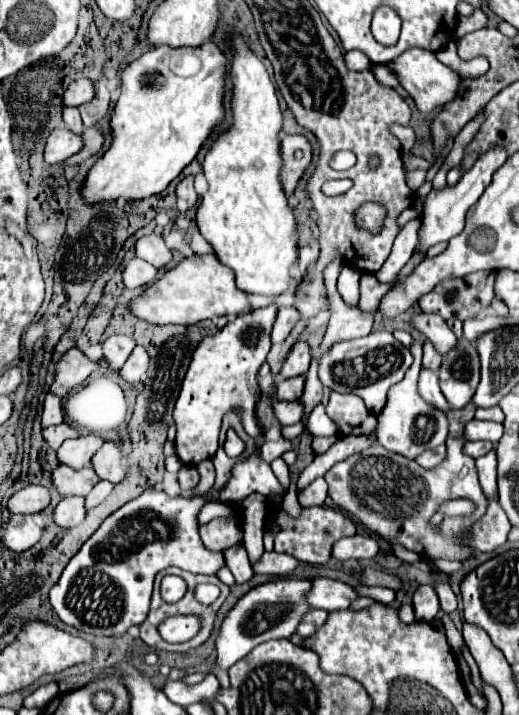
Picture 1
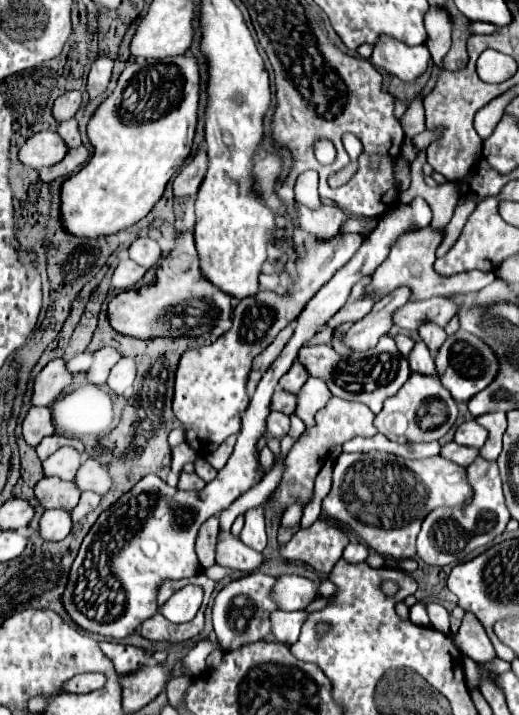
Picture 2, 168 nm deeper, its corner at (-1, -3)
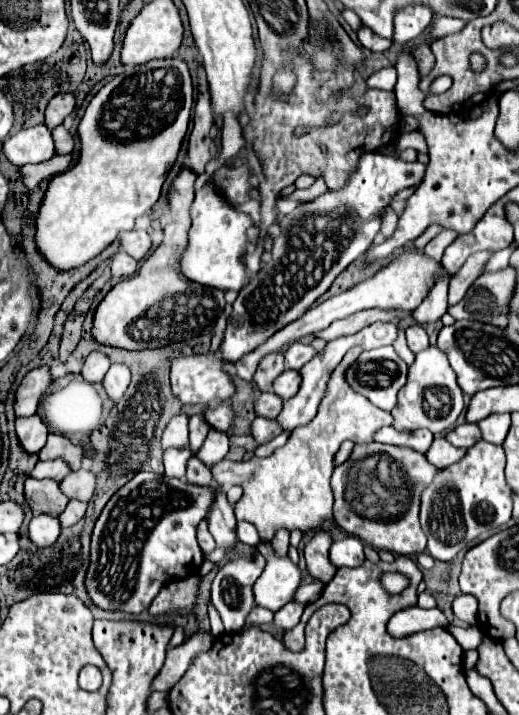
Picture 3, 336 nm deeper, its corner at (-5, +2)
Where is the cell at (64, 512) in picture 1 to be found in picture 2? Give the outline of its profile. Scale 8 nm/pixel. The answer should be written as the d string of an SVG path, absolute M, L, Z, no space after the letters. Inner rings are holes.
M65 509L45 511L39 527L41 527L41 537L45 541L61 541L71 533L71 527L73 527L71 513Z

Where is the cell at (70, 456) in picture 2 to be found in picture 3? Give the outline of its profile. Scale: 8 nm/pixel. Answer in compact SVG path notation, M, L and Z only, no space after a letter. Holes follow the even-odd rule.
M49 460L49 462L37 462L29 476L31 478L51 478L55 482L61 482L69 472L71 470L61 460Z

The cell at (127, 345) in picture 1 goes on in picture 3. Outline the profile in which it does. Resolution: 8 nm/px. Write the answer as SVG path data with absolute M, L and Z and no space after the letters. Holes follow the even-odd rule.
M91 352L91 354L87 356L87 360L85 360L85 364L83 364L81 376L83 376L87 382L91 382L91 384L101 382L109 366L111 366L111 362L107 360L107 356L103 356L101 352Z

